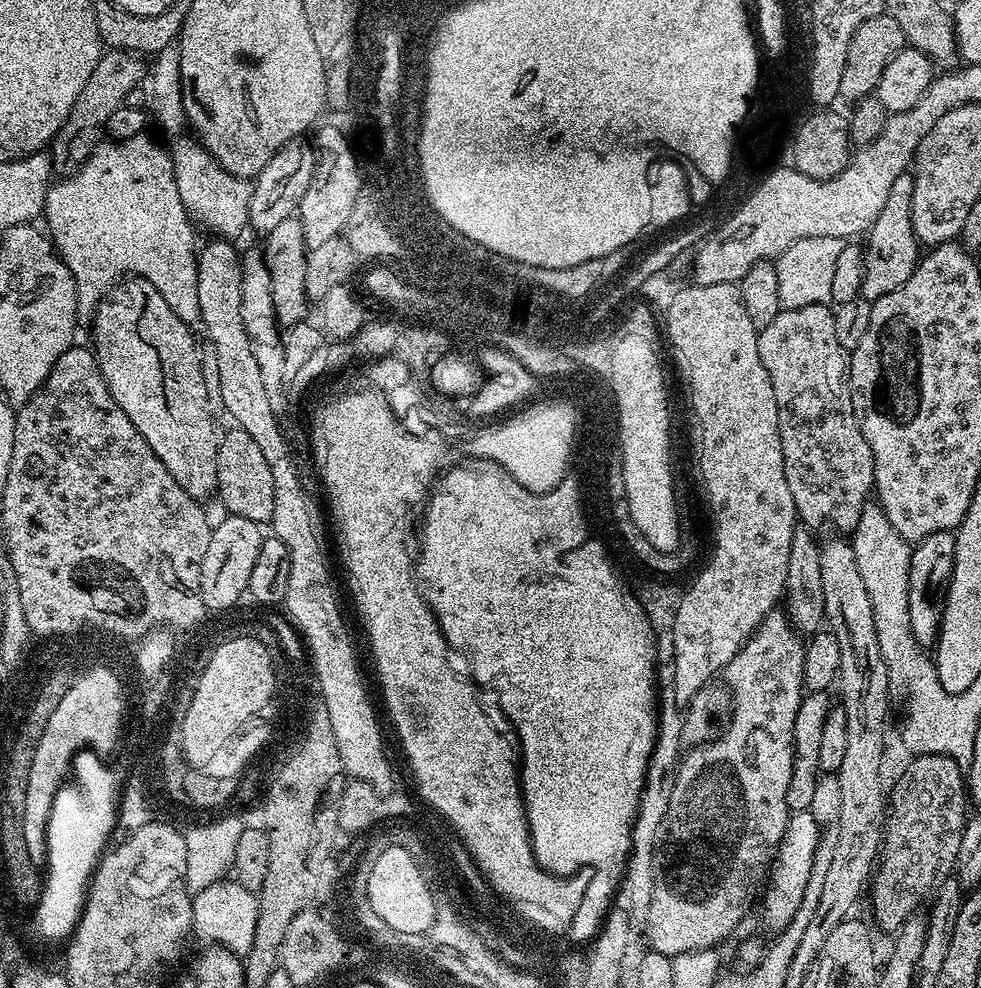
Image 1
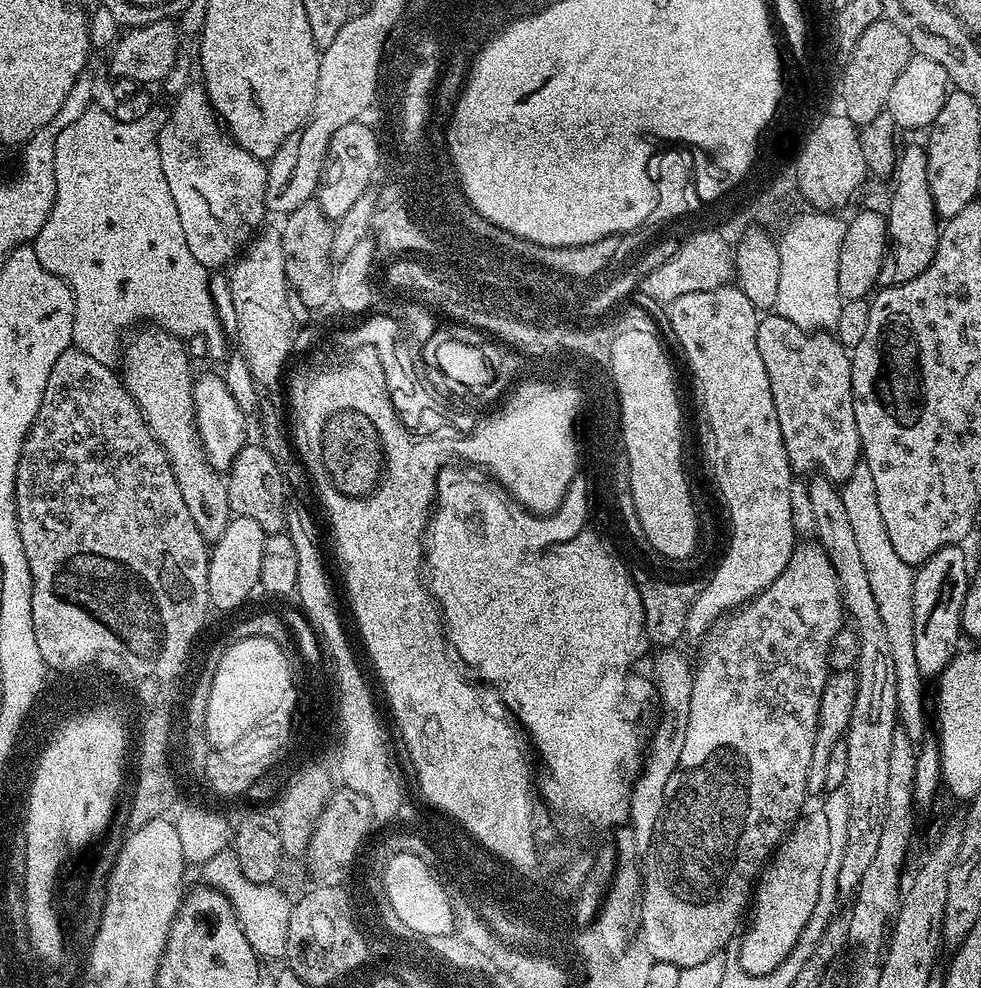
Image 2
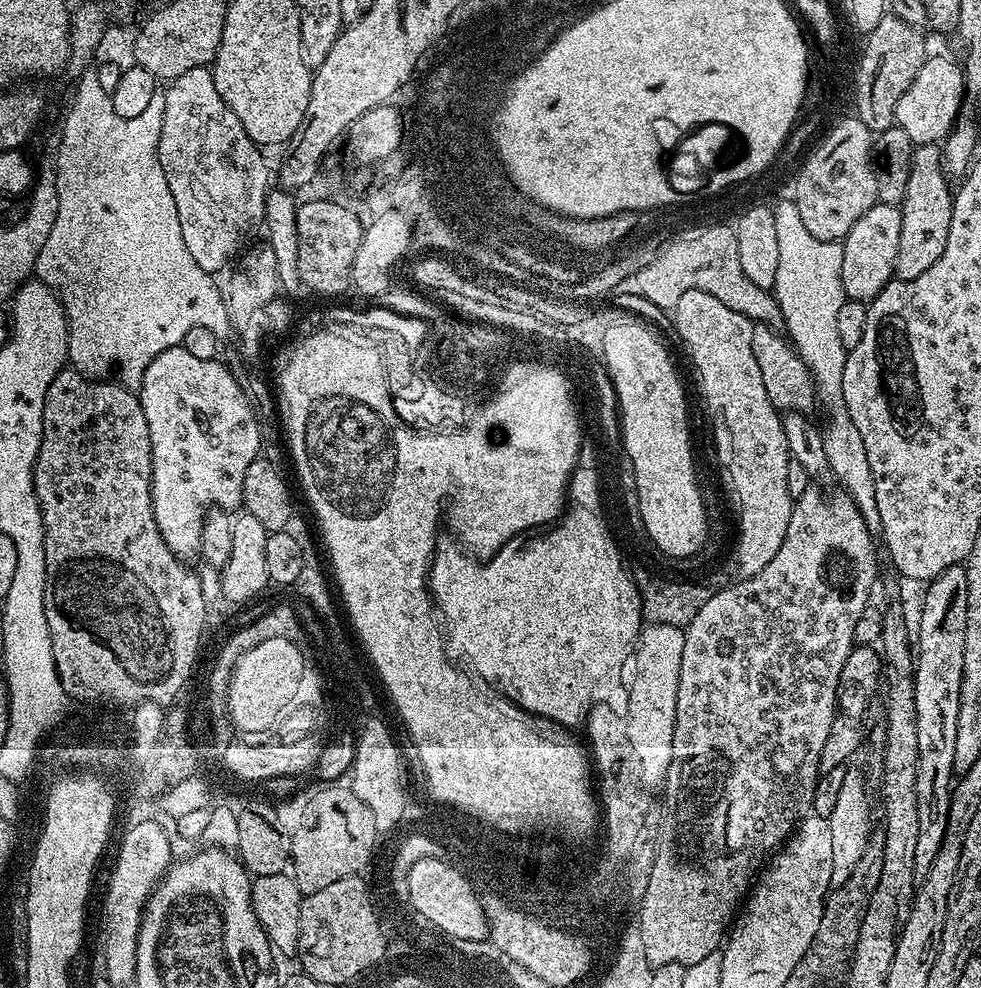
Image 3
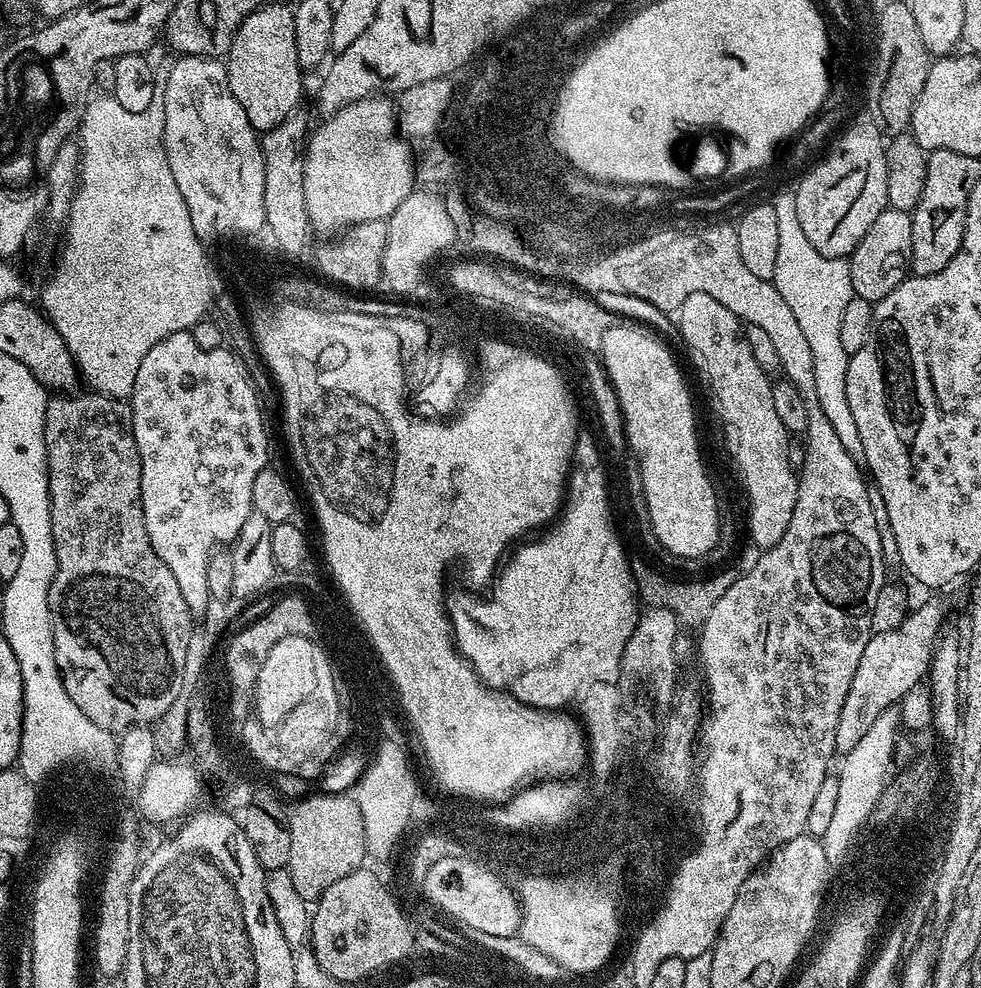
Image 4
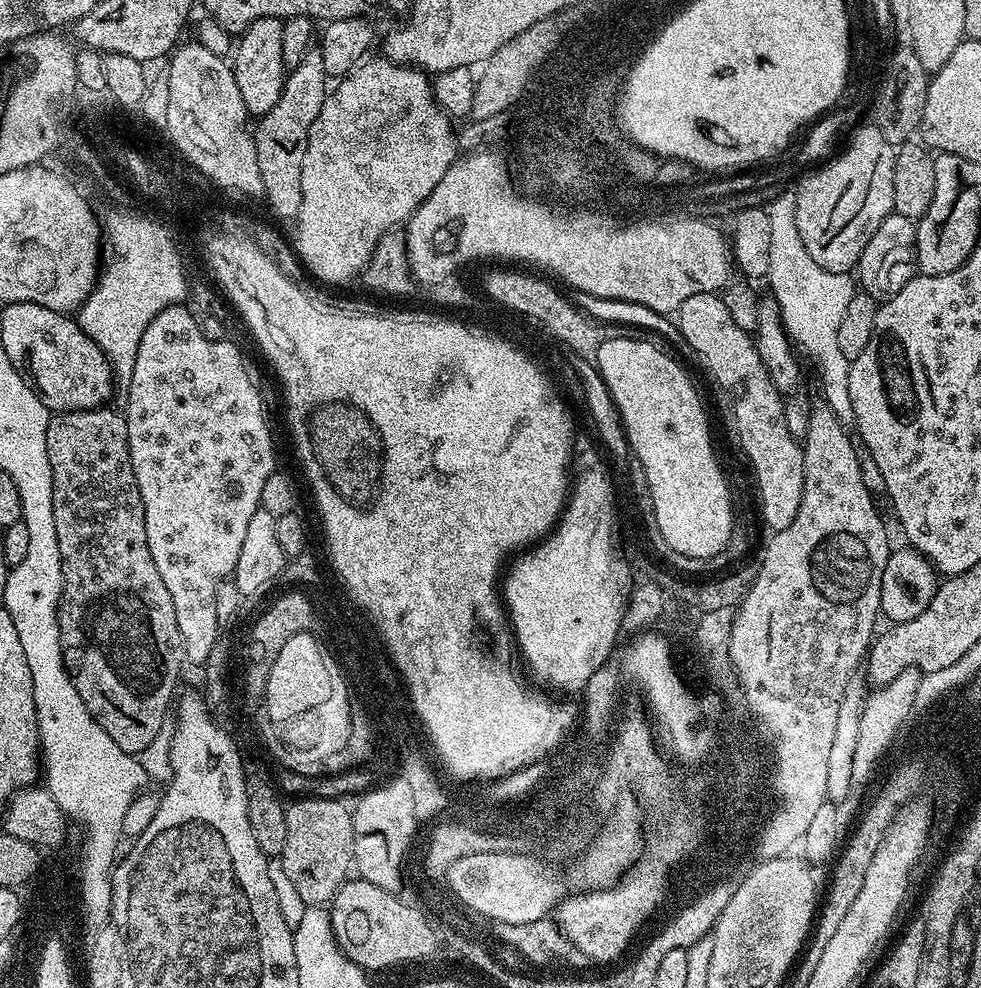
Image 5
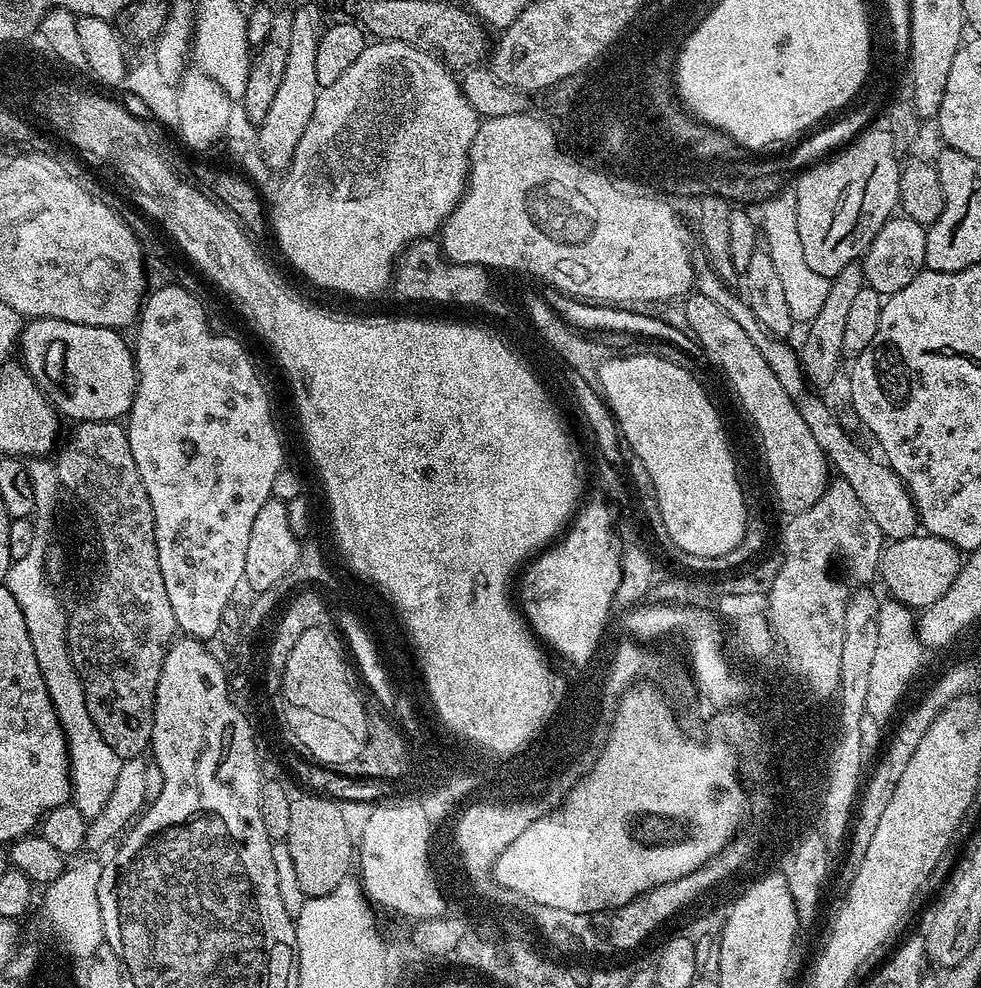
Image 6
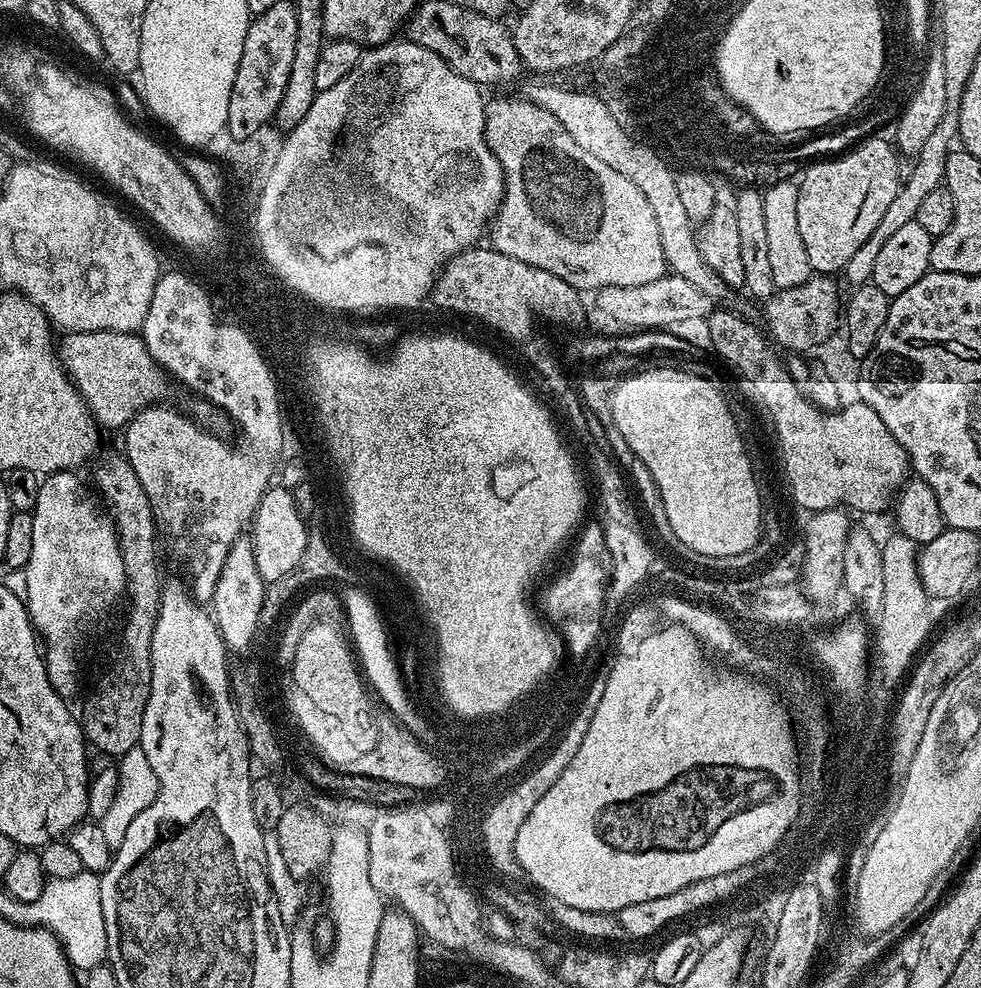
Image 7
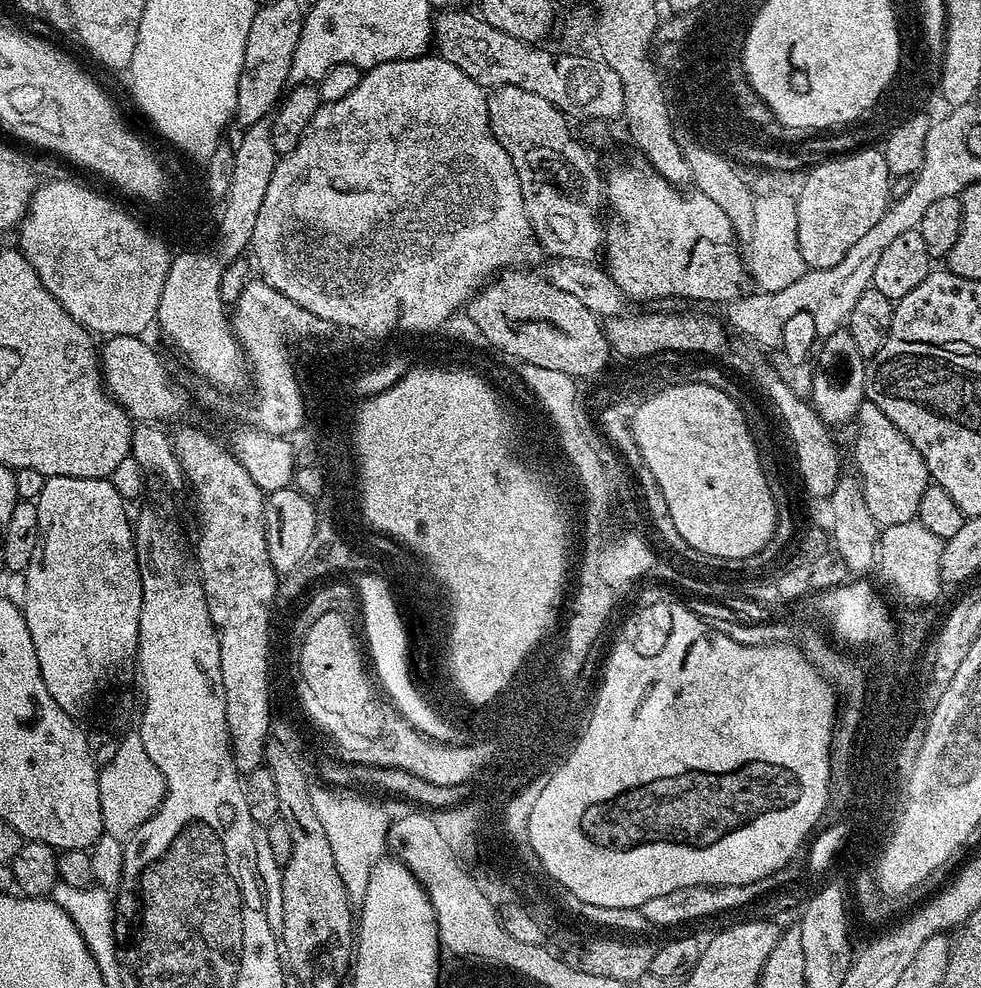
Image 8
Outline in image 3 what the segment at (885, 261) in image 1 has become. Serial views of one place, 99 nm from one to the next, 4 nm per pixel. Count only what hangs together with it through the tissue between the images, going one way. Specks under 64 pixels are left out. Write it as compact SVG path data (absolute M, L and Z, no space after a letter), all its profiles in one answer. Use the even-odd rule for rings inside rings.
M939 143L918 144L912 150L910 182L906 184L906 198L899 205L902 214L902 238L898 238L896 259L897 280L913 280L918 274L926 274L942 250L946 250L946 238L950 238L950 214L952 213L953 185L942 167L942 148Z

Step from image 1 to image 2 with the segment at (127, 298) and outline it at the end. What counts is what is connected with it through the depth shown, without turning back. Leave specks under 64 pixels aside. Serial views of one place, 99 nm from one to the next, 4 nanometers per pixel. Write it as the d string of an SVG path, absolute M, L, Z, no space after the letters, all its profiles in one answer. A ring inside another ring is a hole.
M155 326L141 327L131 336L122 348L124 385L140 407L151 439L155 443L157 440L160 443L157 445L168 455L168 465L172 467L178 490L182 490L182 502L186 502L186 510L190 510L190 518L194 518L194 526L198 526L204 540L214 542L222 538L226 526L232 521L233 512L228 497L228 481L208 461L196 429L192 397L194 371L184 349L185 341Z

